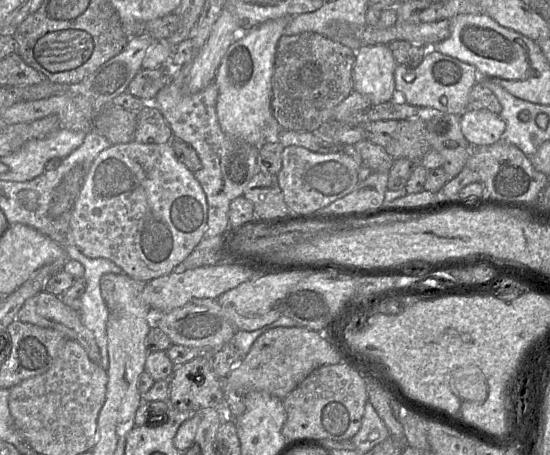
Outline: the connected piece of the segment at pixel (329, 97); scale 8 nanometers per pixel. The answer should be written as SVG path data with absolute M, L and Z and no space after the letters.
M303 32L295 35L282 35L279 39L274 63L274 71L272 77L272 98L271 108L273 117L276 119L282 129L295 131L311 131L316 132L318 128L325 122L332 119L334 108L343 101L354 89L352 80L352 70L355 63L356 51L337 42L329 37L316 32Z

